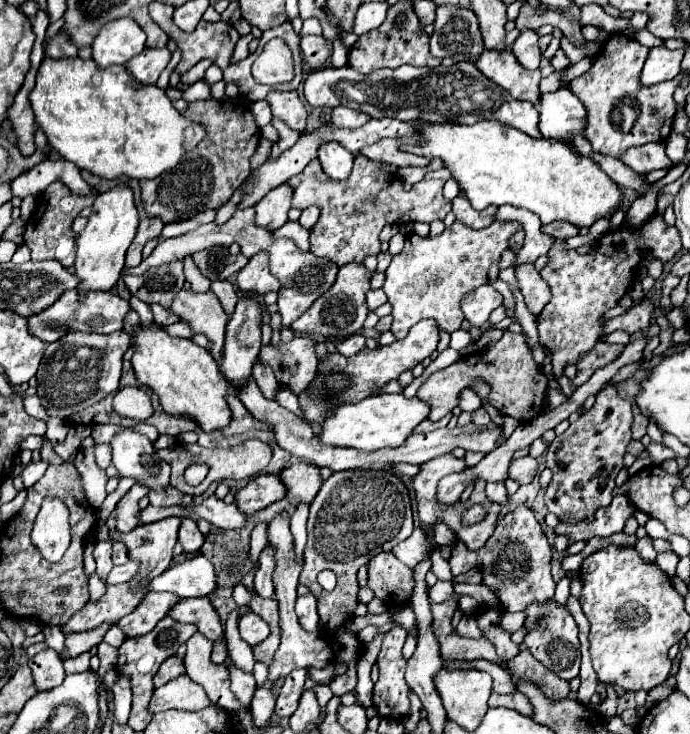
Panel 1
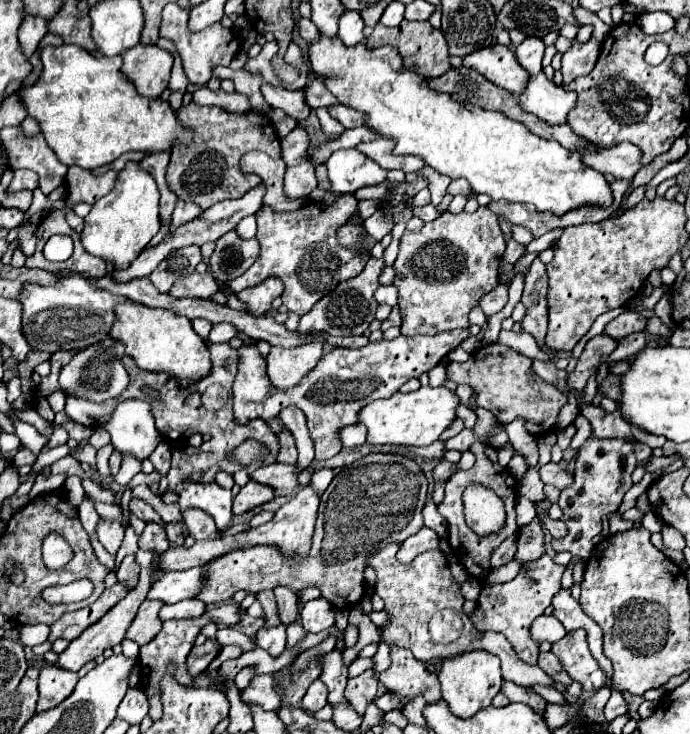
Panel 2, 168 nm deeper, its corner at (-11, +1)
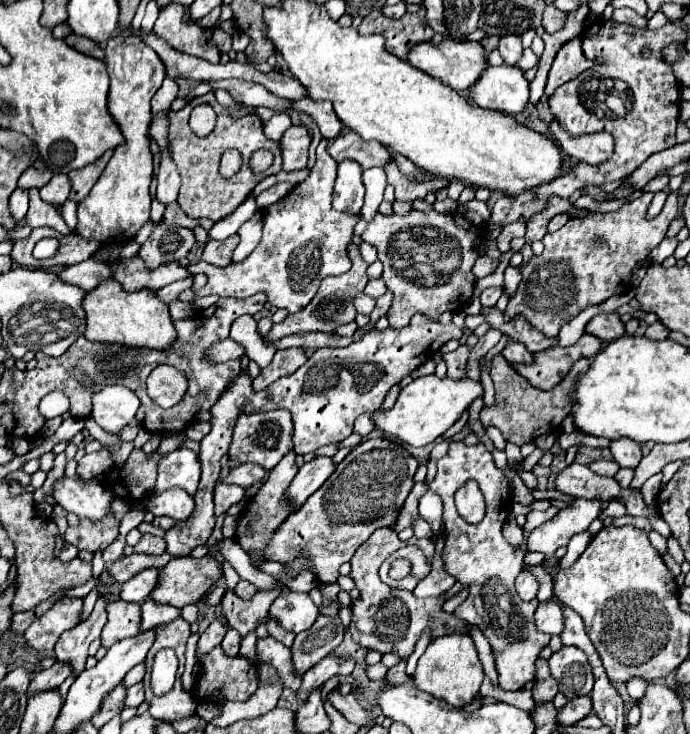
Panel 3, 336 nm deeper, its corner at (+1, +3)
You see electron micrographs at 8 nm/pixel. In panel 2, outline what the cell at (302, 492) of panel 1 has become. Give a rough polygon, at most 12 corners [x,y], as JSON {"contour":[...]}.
{"contour":[[294,465],[260,467],[250,479],[282,495],[294,493]]}

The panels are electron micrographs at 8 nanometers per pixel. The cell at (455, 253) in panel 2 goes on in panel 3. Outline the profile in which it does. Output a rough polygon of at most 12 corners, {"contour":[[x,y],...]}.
{"contour":[[462,211],[376,215],[392,329],[472,299],[484,227]]}

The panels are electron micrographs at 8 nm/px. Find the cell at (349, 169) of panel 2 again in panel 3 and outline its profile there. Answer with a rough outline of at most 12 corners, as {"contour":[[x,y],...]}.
{"contour":[[340,161],[334,207],[360,215],[364,203],[362,167]]}

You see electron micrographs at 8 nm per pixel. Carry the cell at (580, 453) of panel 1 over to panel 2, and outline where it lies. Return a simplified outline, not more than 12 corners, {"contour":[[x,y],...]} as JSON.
{"contour":[[594,435],[560,493],[566,537],[556,553],[582,561],[602,517],[634,485],[632,443]]}

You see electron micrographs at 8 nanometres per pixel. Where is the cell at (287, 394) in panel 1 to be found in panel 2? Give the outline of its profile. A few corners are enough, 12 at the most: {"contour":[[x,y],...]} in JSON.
{"contour":[[360,425],[344,427],[340,439],[344,447],[366,443],[366,431]]}

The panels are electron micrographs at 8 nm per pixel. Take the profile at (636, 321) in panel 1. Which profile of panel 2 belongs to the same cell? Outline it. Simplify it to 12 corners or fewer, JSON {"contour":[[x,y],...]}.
{"contour":[[626,311],[604,333],[622,339],[646,329],[646,317]]}

